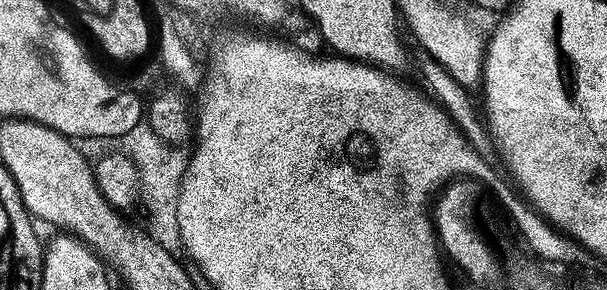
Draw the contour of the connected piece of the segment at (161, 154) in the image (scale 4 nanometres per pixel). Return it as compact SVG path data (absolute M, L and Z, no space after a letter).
M141 120L139 124L128 130L126 134L118 138L118 144L121 144L125 155L128 155L138 169L140 182L139 201L146 212L146 222L144 225L148 236L154 238L164 249L177 251L181 247L180 230L178 228L177 212L178 212L178 196L181 193L181 180L184 177L187 168L187 155L182 152L182 148L171 145L163 141L156 132L154 132L151 124L147 120Z

